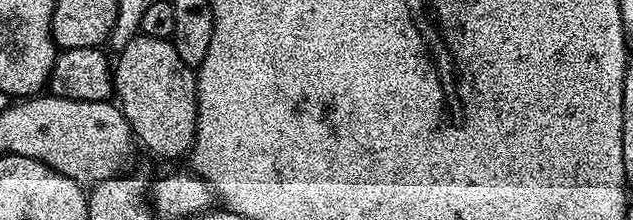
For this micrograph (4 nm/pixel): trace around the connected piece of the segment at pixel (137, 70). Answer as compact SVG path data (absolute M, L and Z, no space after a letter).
M131 36L128 44L117 54L114 66L114 92L116 104L126 116L130 132L138 137L158 157L182 157L191 152L198 122L198 79L195 70L176 55L173 40Z

